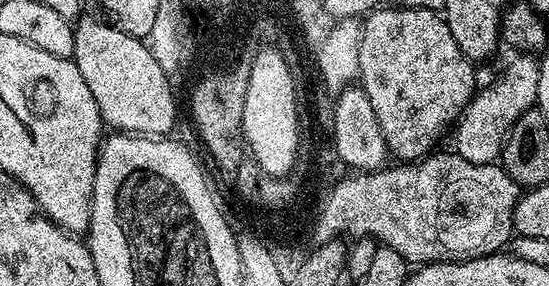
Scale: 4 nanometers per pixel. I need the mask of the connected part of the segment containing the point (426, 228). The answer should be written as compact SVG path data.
M456 151L440 152L427 156L418 164L397 162L394 168L382 166L377 169L377 180L373 180L373 188L369 188L369 212L373 212L373 216L369 216L372 239L394 248L413 266L422 262L472 260L474 256L500 253L504 249L501 247L504 244L506 247L514 235L513 215L523 191L522 185L513 180L500 163L476 164L467 162L467 158L458 156Z

